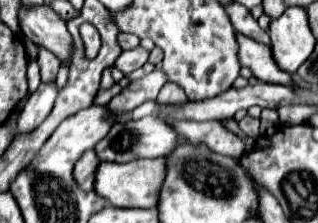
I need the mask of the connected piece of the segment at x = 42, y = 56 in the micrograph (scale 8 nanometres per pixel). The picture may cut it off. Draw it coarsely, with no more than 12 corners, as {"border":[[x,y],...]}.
{"border":[[40,48],[42,82],[54,82],[58,74],[58,58]]}

